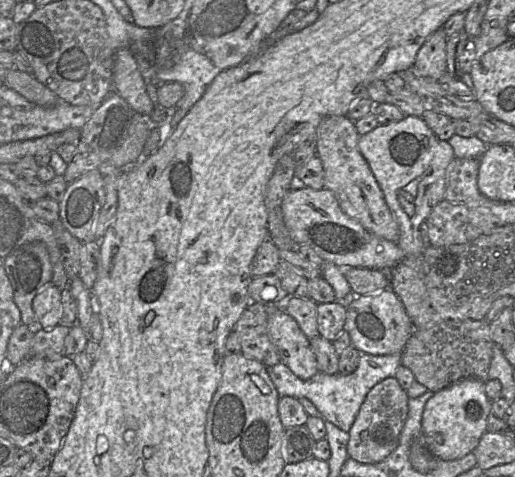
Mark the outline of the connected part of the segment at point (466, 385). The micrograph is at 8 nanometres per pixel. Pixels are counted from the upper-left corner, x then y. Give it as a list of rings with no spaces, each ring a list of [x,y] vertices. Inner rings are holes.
[[[469,378],[458,381],[438,392],[427,401],[421,422],[423,440],[438,459],[452,461],[473,453],[487,431],[487,418],[492,401],[486,395],[485,382]]]

